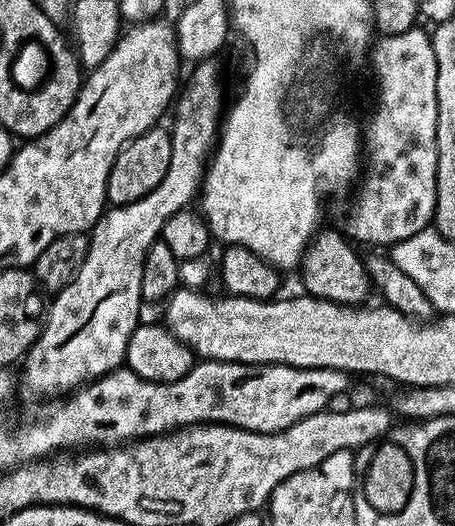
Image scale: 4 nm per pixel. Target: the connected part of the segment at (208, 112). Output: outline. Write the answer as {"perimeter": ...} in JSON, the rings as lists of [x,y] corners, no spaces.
{"perimeter":[[[214,59],[204,60],[196,63],[195,68],[191,72],[191,77],[182,85],[181,91],[178,93],[177,99],[173,104],[173,115],[170,117],[169,131],[171,133],[171,153],[169,154],[169,170],[165,170],[165,178],[161,178],[161,182],[149,194],[145,194],[145,198],[141,198],[137,202],[129,202],[128,204],[120,204],[111,206],[104,211],[100,216],[94,228],[90,229],[89,239],[87,242],[87,253],[85,254],[85,262],[81,262],[81,266],[77,270],[74,278],[64,286],[60,292],[54,293],[52,302],[45,312],[45,319],[42,321],[39,336],[33,342],[33,346],[27,350],[26,356],[21,361],[23,367],[23,376],[21,372],[21,388],[28,392],[31,396],[51,396],[50,398],[62,398],[75,391],[76,388],[83,387],[84,384],[89,384],[93,380],[99,380],[102,376],[108,376],[110,372],[114,372],[126,361],[127,347],[129,346],[129,338],[133,334],[133,330],[138,328],[141,323],[139,317],[139,307],[144,307],[145,301],[141,294],[141,270],[145,266],[145,254],[149,254],[149,246],[153,246],[153,242],[160,239],[163,235],[163,227],[169,218],[173,218],[173,214],[184,211],[188,207],[187,204],[196,199],[199,195],[199,190],[203,186],[203,174],[207,171],[209,157],[219,139],[221,131],[221,121],[225,115],[225,100],[223,104],[223,88],[219,85],[219,68],[215,65]]]}

